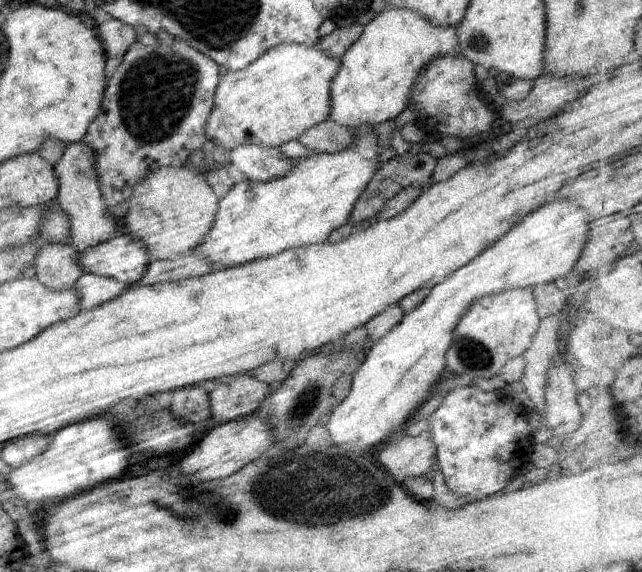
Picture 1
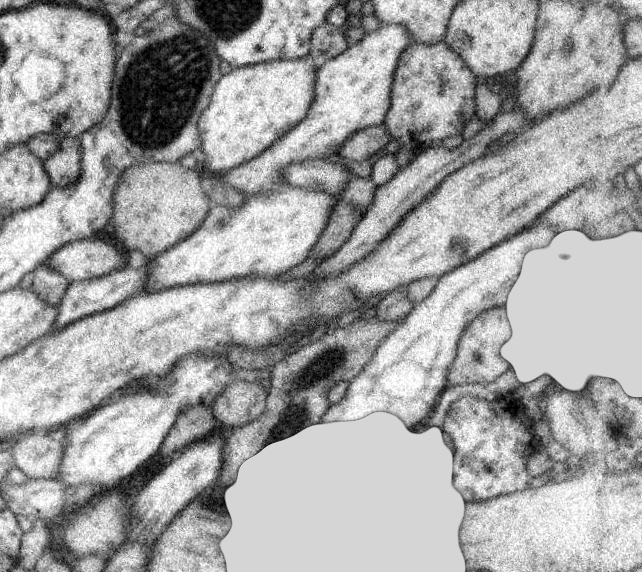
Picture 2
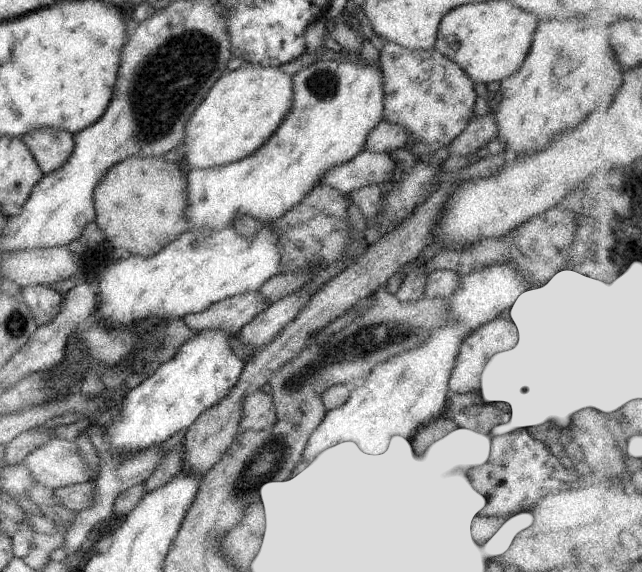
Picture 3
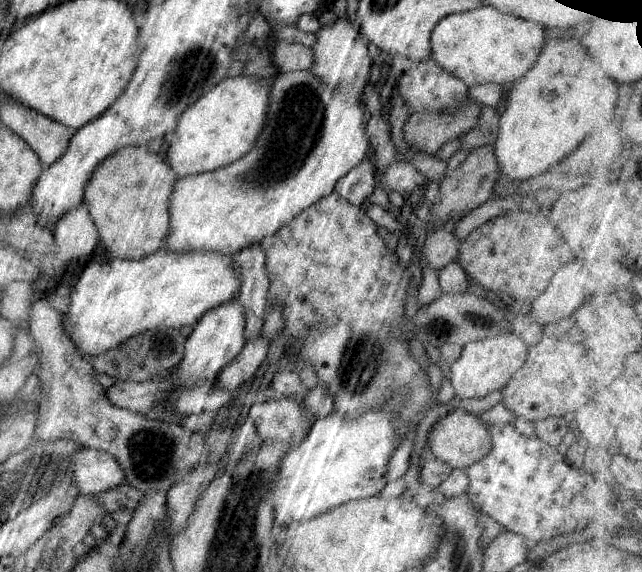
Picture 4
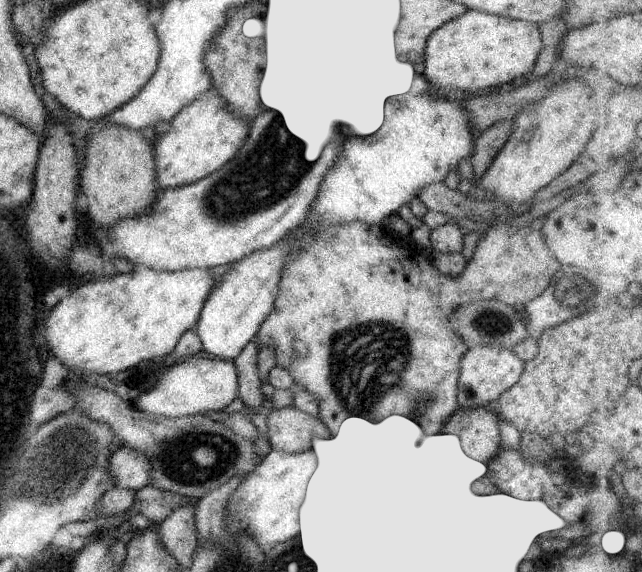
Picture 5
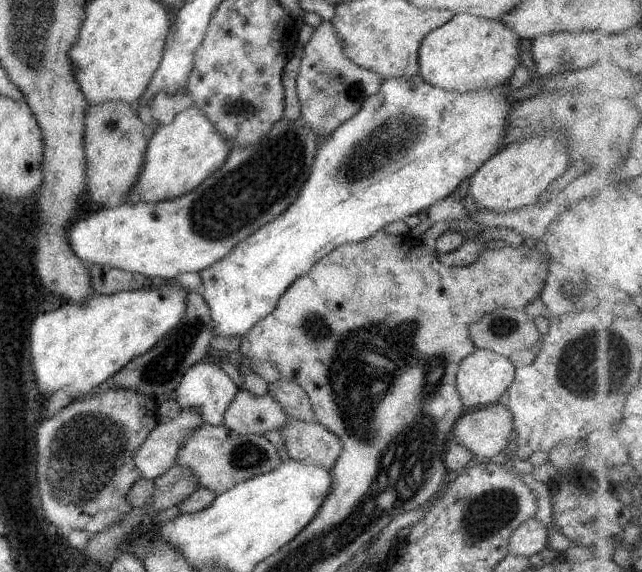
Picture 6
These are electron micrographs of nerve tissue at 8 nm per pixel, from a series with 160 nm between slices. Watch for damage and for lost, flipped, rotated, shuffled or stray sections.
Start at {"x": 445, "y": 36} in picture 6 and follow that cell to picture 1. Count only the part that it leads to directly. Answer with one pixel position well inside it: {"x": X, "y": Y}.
{"x": 503, "y": 29}

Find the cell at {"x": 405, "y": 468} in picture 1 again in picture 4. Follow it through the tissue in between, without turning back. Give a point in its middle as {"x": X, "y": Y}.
{"x": 457, "y": 439}

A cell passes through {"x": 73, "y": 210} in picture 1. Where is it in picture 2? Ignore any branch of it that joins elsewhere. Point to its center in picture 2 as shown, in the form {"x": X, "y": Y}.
{"x": 63, "y": 166}

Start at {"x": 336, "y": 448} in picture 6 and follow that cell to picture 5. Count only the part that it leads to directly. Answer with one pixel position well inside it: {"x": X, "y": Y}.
{"x": 288, "y": 430}

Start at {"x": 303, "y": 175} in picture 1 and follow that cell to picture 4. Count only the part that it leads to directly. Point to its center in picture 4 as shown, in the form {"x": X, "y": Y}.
{"x": 111, "y": 303}

